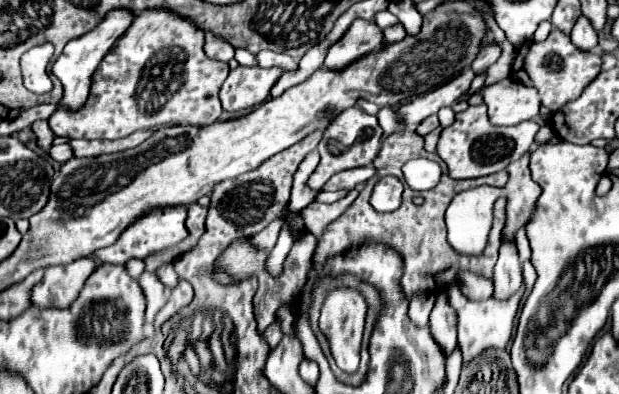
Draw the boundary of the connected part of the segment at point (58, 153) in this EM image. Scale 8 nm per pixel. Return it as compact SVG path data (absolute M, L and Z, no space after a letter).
M59 144L59 146L51 146L49 150L51 158L57 160L57 162L67 162L71 156L73 156L73 150L69 144Z

